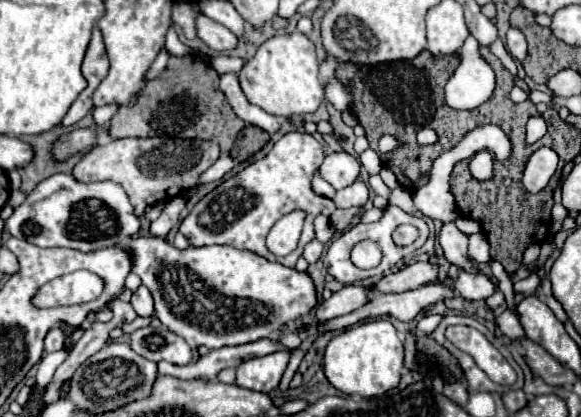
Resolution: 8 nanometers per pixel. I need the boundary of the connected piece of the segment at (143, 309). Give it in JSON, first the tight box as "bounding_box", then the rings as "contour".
{"bounding_box":[131,285,153,317],"contour":[[[141,285],[133,293],[133,297],[131,297],[131,305],[137,311],[137,315],[141,315],[141,317],[153,315],[153,297],[151,297],[151,291],[145,285]]]}

